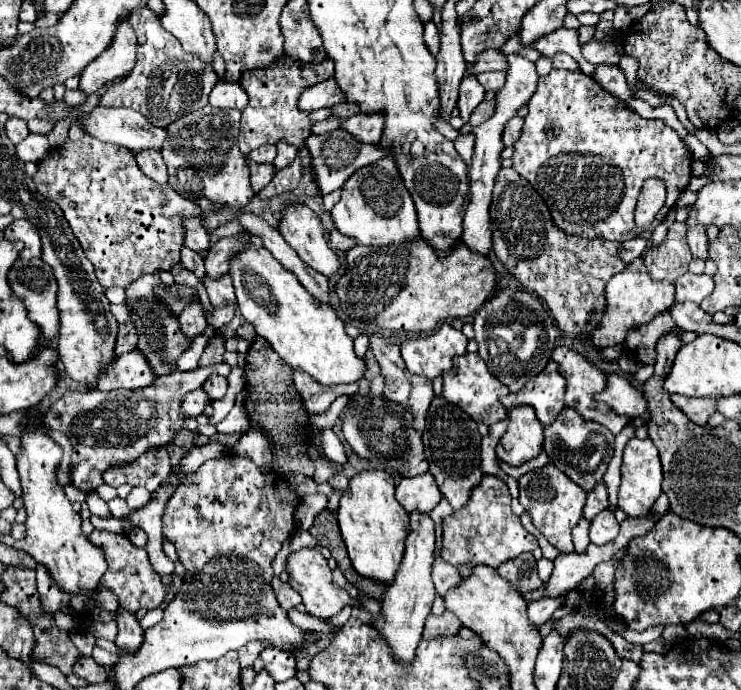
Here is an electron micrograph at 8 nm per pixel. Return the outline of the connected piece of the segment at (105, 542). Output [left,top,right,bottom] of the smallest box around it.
[90,531,166,613]

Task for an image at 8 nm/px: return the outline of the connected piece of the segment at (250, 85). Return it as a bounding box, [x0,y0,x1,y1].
[240,55,334,155]

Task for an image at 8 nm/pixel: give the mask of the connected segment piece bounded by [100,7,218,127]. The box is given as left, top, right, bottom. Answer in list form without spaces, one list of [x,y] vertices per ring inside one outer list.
[[[148,7],[132,11],[128,23],[138,37],[138,83],[128,83],[126,77],[108,89],[100,103],[106,107],[130,107],[140,111],[160,127],[166,127],[174,119],[208,105],[208,93],[218,83],[218,75],[212,65],[206,65],[200,57],[194,57],[194,53],[186,53],[182,45],[178,45],[178,39],[162,29],[160,19]]]

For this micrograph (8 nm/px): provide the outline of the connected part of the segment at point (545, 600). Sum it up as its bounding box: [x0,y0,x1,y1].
[528,595,566,625]

